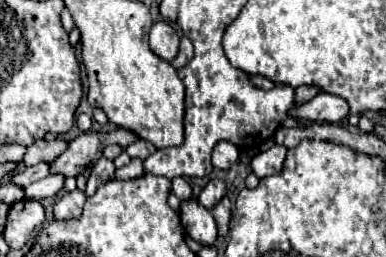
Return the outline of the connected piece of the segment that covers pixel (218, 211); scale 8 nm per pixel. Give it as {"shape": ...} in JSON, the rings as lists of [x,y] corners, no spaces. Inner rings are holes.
{"shape":[[[223,197],[213,209],[211,209],[213,217],[217,219],[217,227],[219,227],[219,235],[227,235],[229,231],[229,219],[231,219],[231,201],[227,197]]]}

